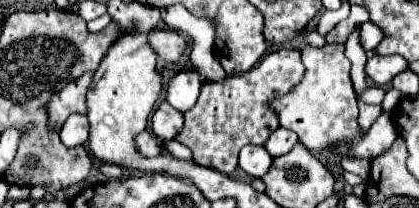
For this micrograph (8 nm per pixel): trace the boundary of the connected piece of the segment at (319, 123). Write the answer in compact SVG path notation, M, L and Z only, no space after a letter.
M327 43L323 47L305 45L301 49L305 77L289 95L273 101L273 109L279 115L281 127L295 131L299 135L299 141L313 153L325 151L345 139L361 137L361 129L357 125L357 101L349 77L351 63L343 53L343 43Z

